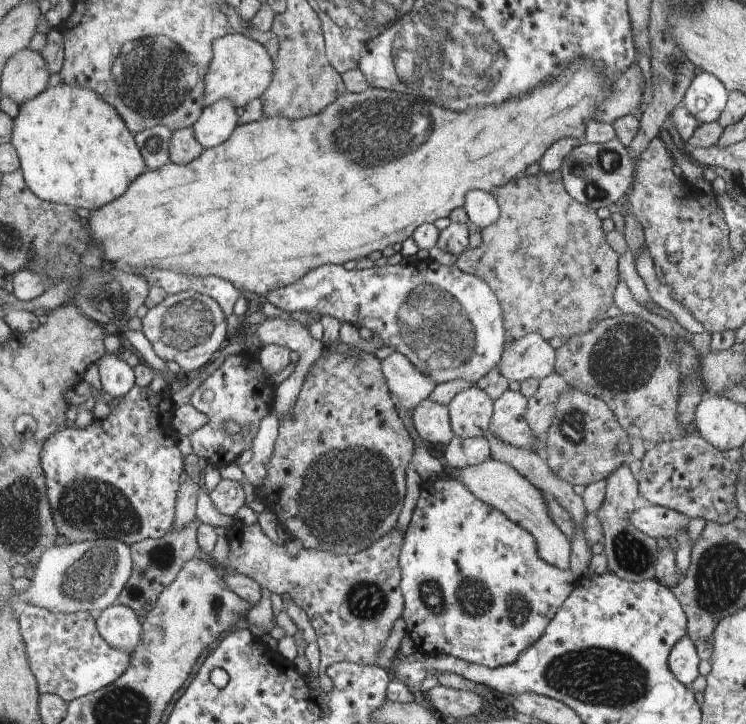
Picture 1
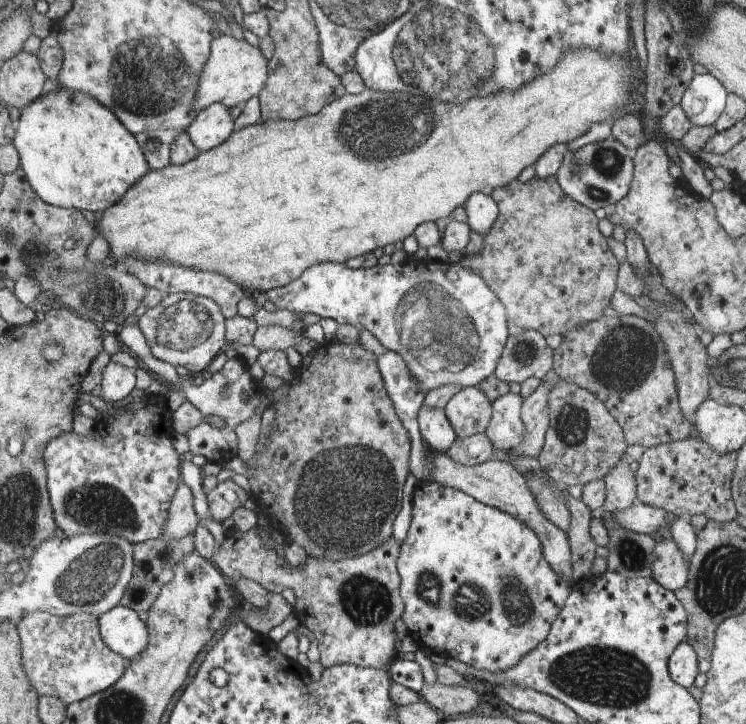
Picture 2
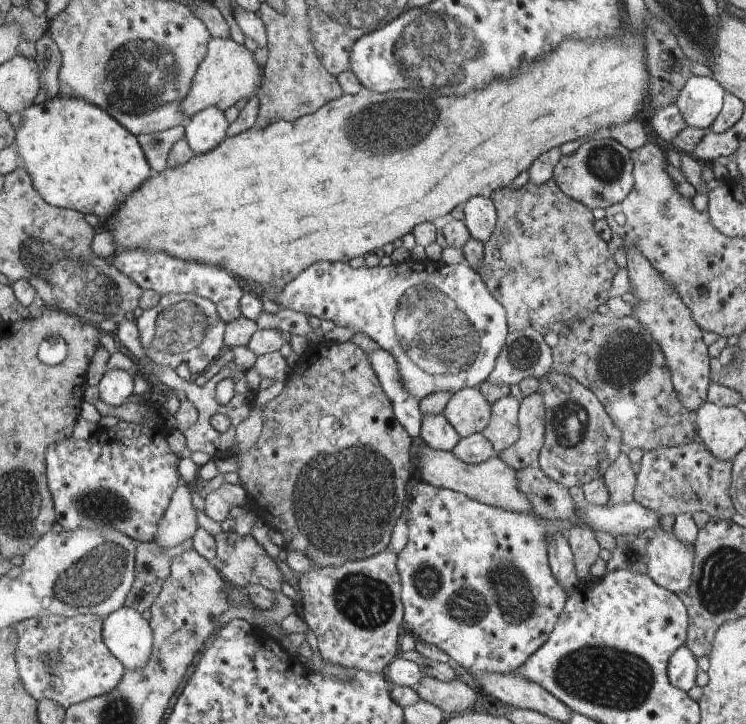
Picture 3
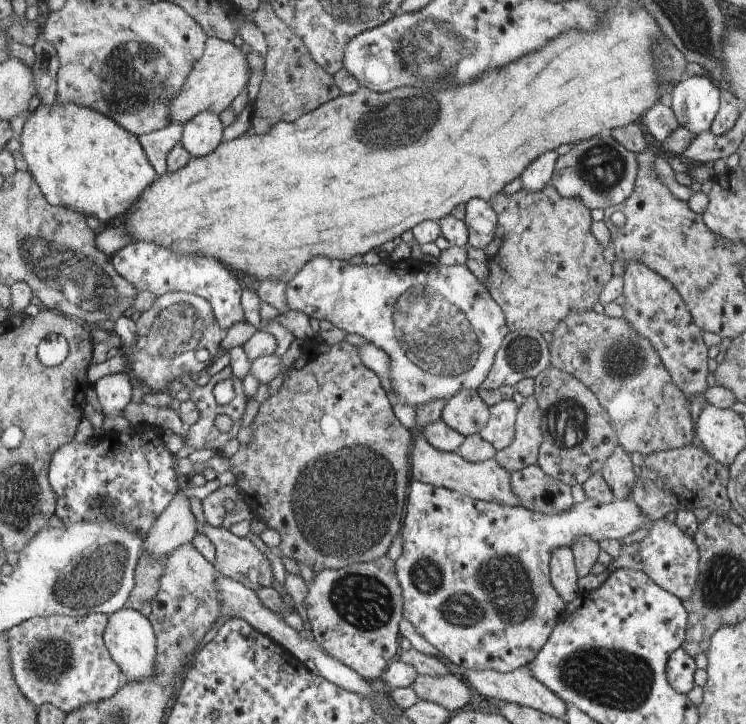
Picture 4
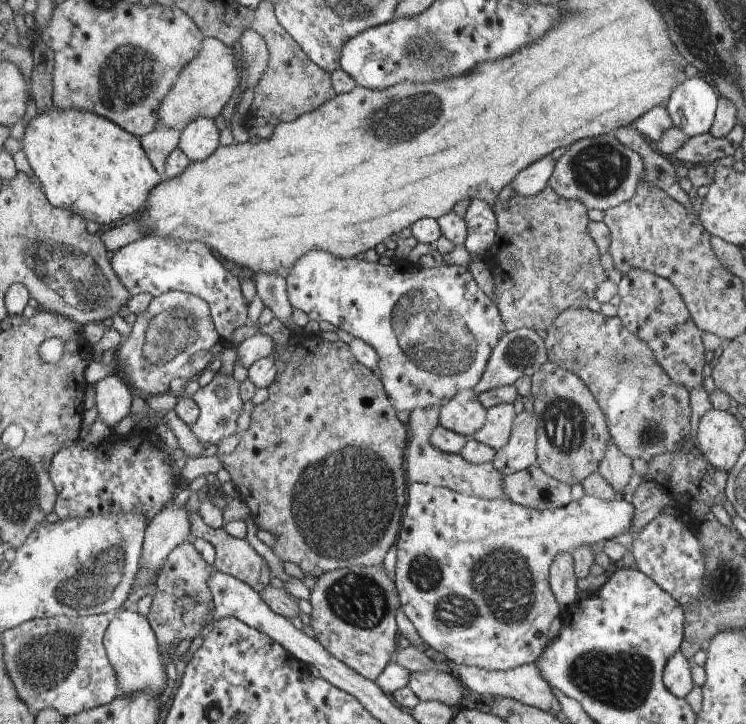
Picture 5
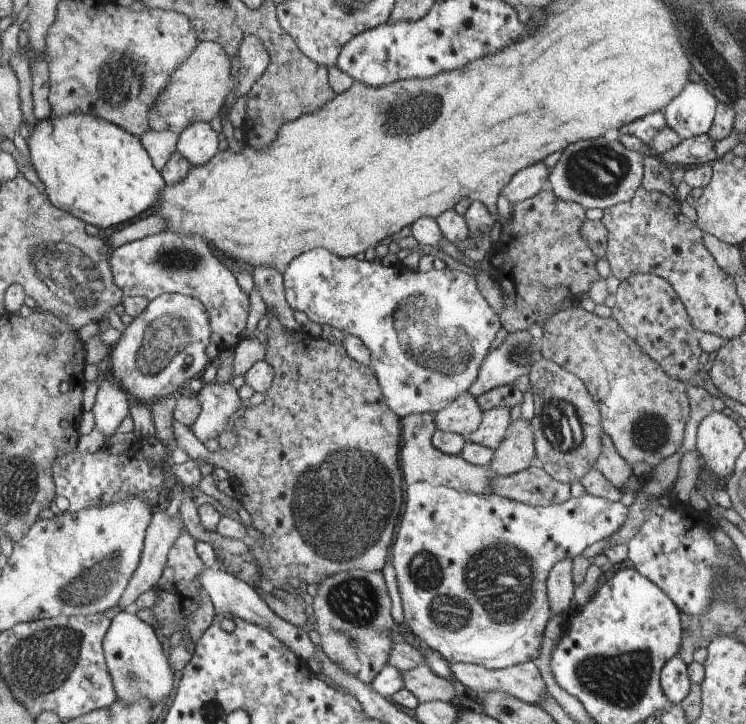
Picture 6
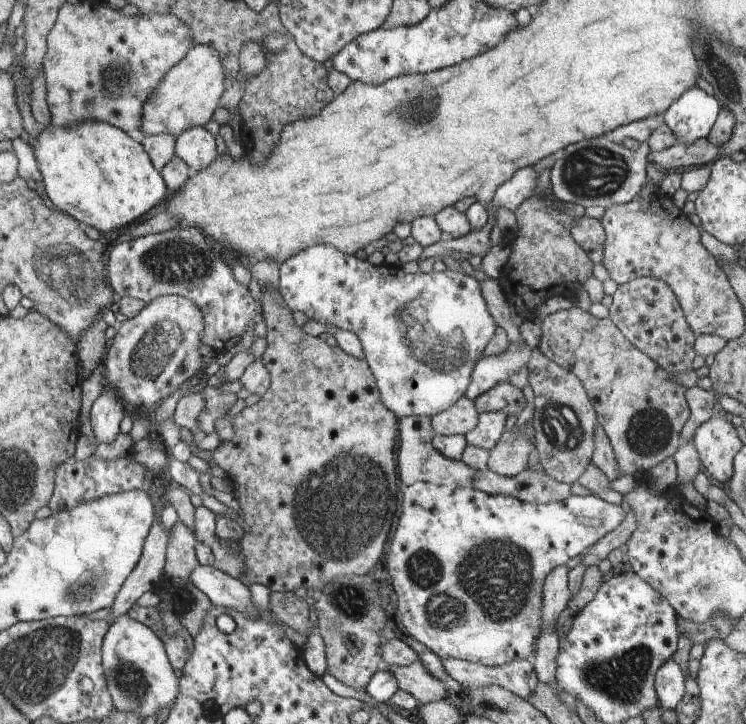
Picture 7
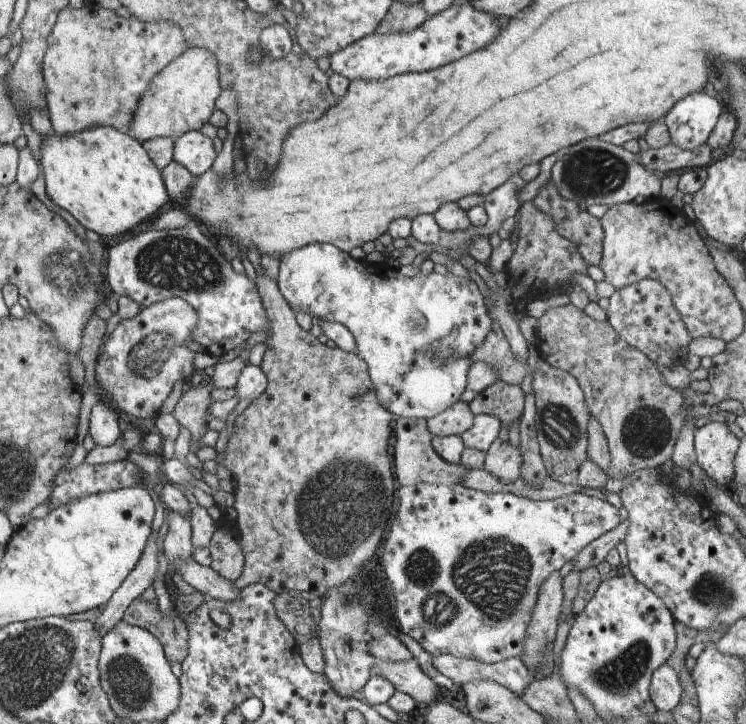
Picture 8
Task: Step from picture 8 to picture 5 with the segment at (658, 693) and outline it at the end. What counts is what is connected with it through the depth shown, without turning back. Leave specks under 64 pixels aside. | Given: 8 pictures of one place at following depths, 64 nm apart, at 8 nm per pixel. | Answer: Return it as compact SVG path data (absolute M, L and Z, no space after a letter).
M677 651L663 669L663 681L668 690L677 698L685 697L696 687L691 678L692 661Z

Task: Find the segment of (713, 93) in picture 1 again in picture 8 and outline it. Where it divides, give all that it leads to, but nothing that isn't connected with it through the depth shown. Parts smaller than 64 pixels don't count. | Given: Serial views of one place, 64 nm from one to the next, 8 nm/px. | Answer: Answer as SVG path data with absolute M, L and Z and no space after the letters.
M704 92L680 100L663 118L671 144L686 151L698 151L707 144L724 110L720 100Z

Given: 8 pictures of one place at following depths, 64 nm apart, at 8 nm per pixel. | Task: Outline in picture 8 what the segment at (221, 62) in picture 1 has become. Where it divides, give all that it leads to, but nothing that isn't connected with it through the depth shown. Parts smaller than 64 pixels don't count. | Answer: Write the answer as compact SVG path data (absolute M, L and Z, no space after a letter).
M188 49L178 59L172 60L172 63L152 80L152 84L140 98L129 132L133 132L136 140L140 142L157 137L176 140L188 132L200 130L208 122L218 96L220 84L216 58L207 49Z

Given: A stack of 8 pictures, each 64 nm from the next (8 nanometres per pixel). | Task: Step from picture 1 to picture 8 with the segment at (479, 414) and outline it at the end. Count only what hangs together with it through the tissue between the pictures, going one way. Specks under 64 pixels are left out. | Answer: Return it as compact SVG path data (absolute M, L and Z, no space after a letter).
M458 400L452 407L428 420L428 428L433 438L461 436L474 426L475 414L473 414L468 402Z

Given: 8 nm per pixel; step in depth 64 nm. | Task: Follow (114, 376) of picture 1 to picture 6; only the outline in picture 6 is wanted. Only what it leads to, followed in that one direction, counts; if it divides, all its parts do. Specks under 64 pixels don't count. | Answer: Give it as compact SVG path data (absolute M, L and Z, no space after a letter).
M107 375L101 383L92 412L94 422L103 436L112 437L121 422L129 415L132 400L129 395L116 383L112 376Z

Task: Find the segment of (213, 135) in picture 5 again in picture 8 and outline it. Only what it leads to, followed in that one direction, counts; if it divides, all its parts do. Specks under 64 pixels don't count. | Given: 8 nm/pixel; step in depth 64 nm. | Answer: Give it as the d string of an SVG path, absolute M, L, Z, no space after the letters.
M200 130L188 132L173 142L173 160L183 165L194 178L209 172L214 158L213 140Z

